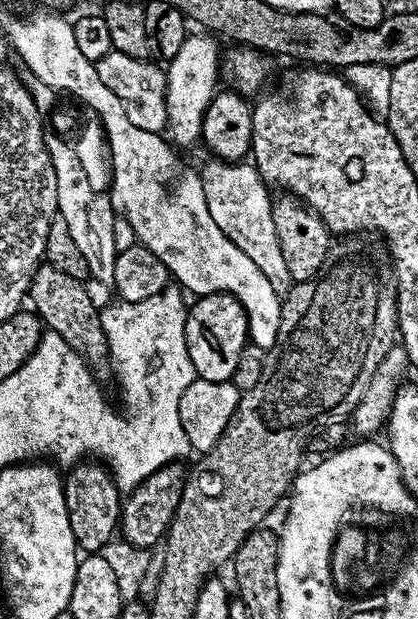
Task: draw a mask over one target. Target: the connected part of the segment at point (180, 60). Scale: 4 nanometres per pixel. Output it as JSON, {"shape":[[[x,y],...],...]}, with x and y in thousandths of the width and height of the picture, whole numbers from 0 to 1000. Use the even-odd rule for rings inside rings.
{"shape":[[[457,53],[443,61],[426,87],[404,95],[395,115],[400,123],[400,200],[392,216],[414,237],[450,239],[481,225],[483,194],[526,132],[531,84],[526,87],[514,66],[519,68],[519,63],[495,53]]]}

